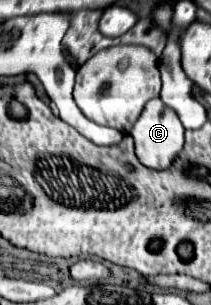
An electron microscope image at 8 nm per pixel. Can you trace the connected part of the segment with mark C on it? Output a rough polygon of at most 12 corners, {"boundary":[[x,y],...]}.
{"boundary":[[160,98],[130,134],[138,160],[168,168],[182,150],[184,126]]}

